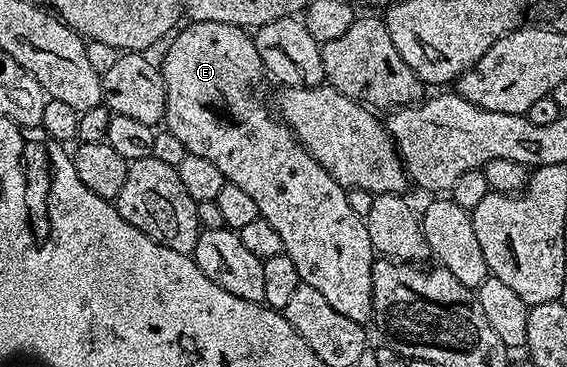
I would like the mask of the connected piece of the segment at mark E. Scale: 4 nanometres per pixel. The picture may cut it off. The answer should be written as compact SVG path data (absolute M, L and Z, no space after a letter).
M189 22L182 25L168 42L169 51L159 62L167 88L164 129L183 143L185 153L211 160L211 164L223 172L226 182L235 184L235 188L243 188L243 192L255 200L260 218L267 220L267 224L279 232L284 253L291 256L291 264L295 264L295 272L299 272L304 285L316 288L331 303L331 308L335 308L335 312L350 320L368 323L373 316L371 272L375 251L367 236L365 219L355 216L351 204L347 204L346 187L337 183L331 172L327 172L319 160L302 148L293 131L270 107L269 111L261 106L257 85L263 79L265 66L259 60L253 34L231 24Z

